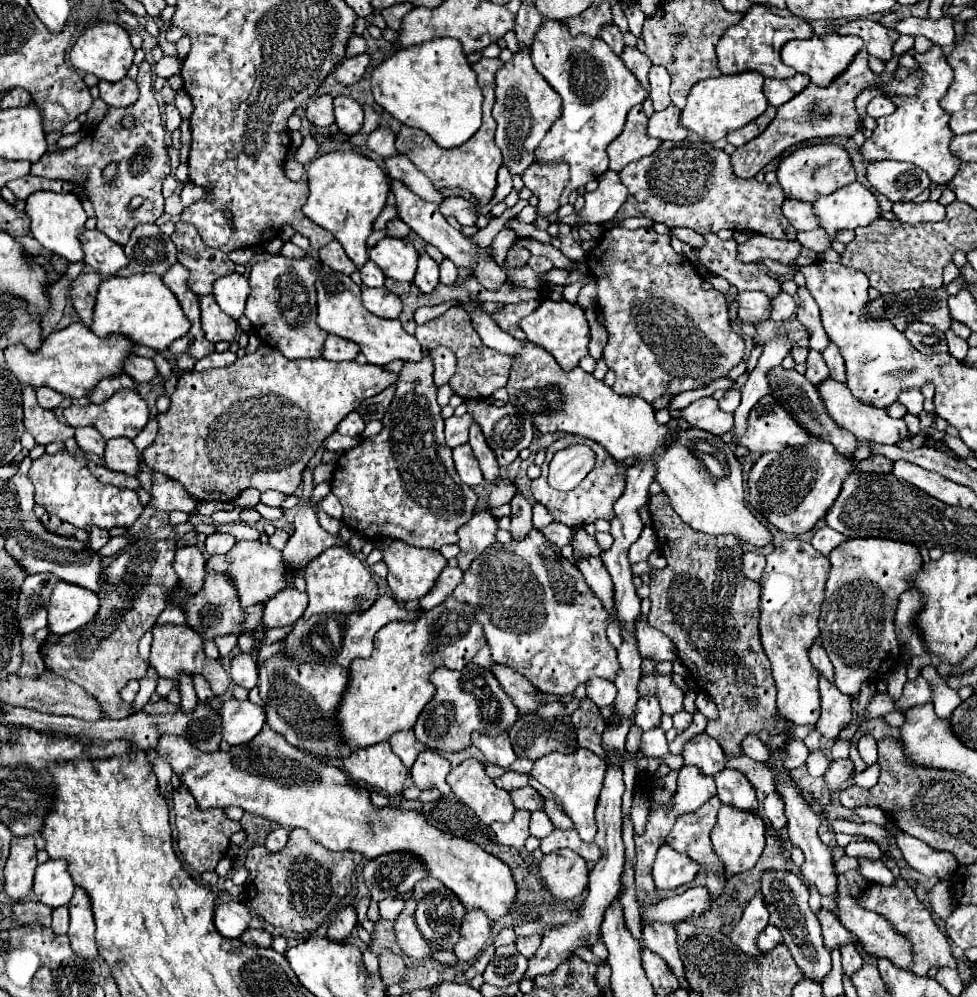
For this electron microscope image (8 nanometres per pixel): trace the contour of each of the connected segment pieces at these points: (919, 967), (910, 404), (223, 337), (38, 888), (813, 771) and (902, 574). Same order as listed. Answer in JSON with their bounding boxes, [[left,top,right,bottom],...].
[[858,877,956,975],[898,387,924,415],[200,295,238,343],[34,859,74,909],[806,751,830,777],[818,539,922,697]]

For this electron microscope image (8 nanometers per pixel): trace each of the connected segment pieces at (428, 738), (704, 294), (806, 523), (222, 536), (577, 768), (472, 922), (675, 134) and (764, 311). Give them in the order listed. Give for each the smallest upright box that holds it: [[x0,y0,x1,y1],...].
[[414,663,518,753],[588,227,744,403],[748,441,852,535],[204,531,236,555],[530,749,608,841],[454,909,492,961],[646,105,688,141],[728,291,770,323]]

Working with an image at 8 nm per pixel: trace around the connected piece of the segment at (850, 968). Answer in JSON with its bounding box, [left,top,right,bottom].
[840,943,864,977]

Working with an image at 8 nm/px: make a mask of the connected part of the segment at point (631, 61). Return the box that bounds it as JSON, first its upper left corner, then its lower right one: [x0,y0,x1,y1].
[620,47,652,93]

